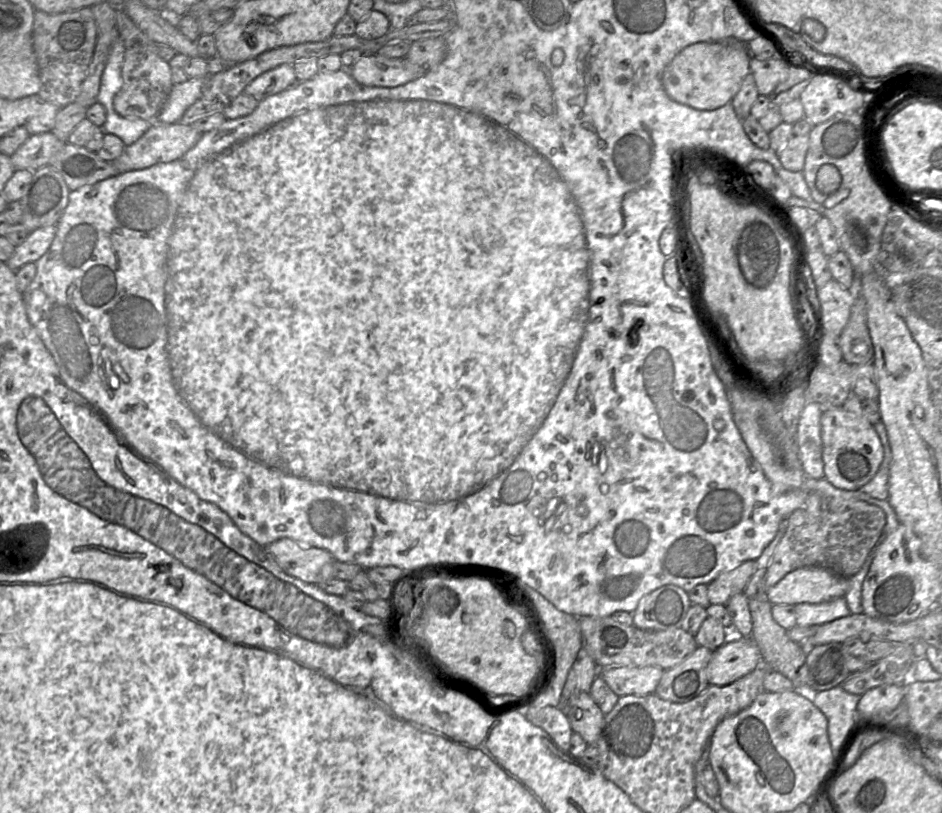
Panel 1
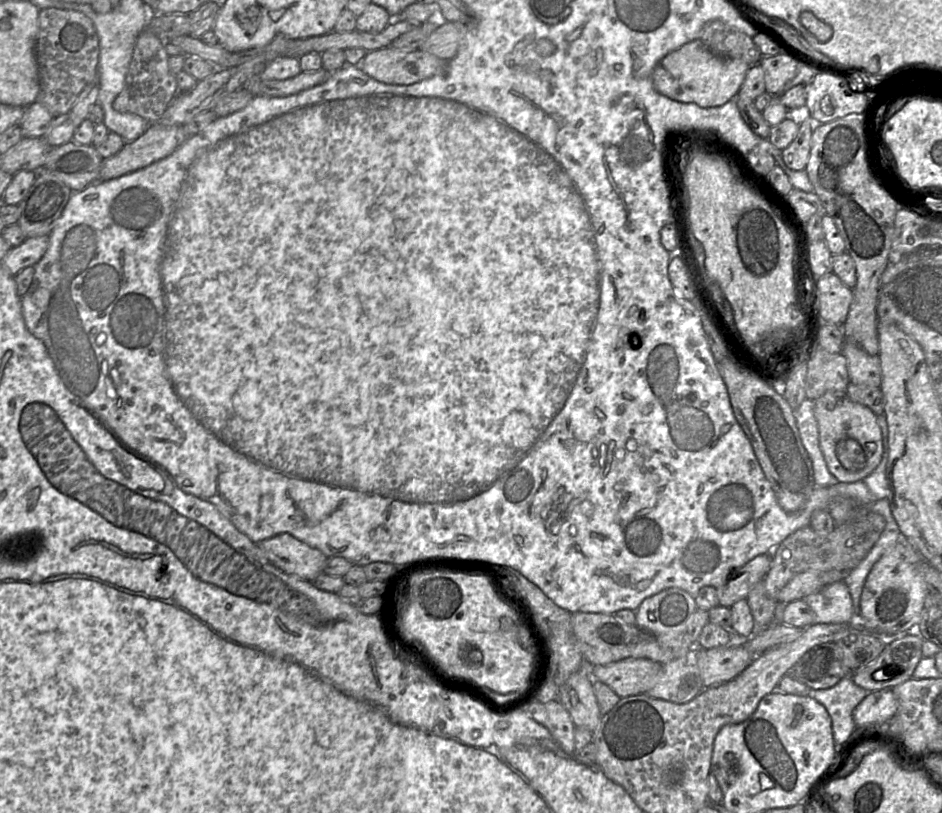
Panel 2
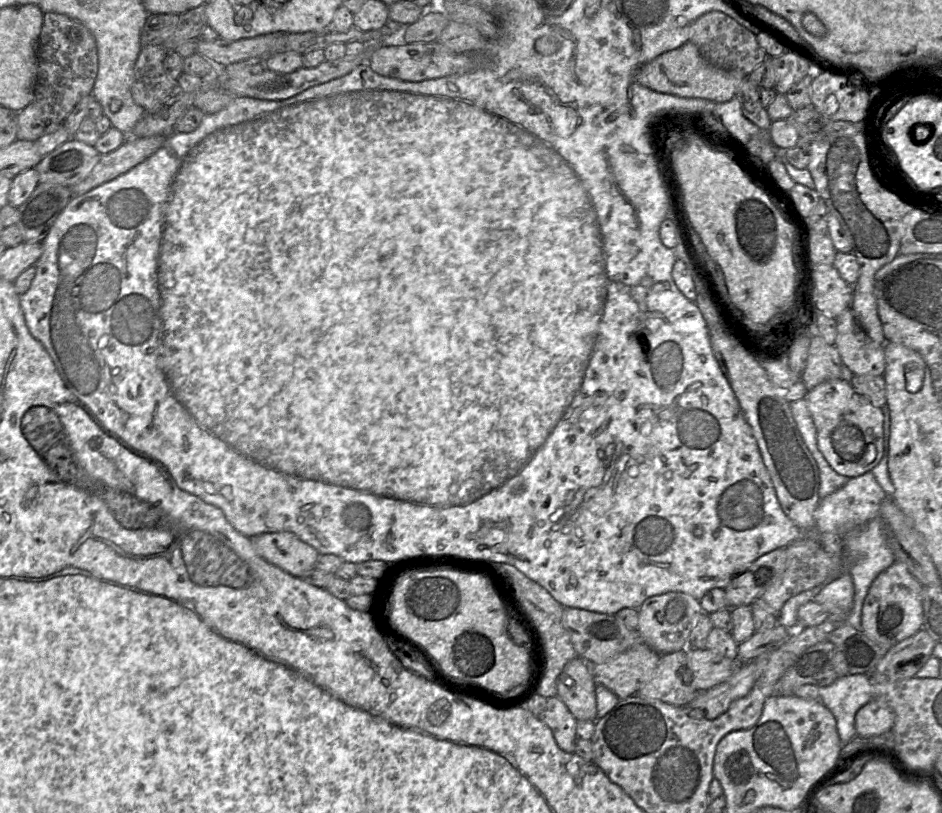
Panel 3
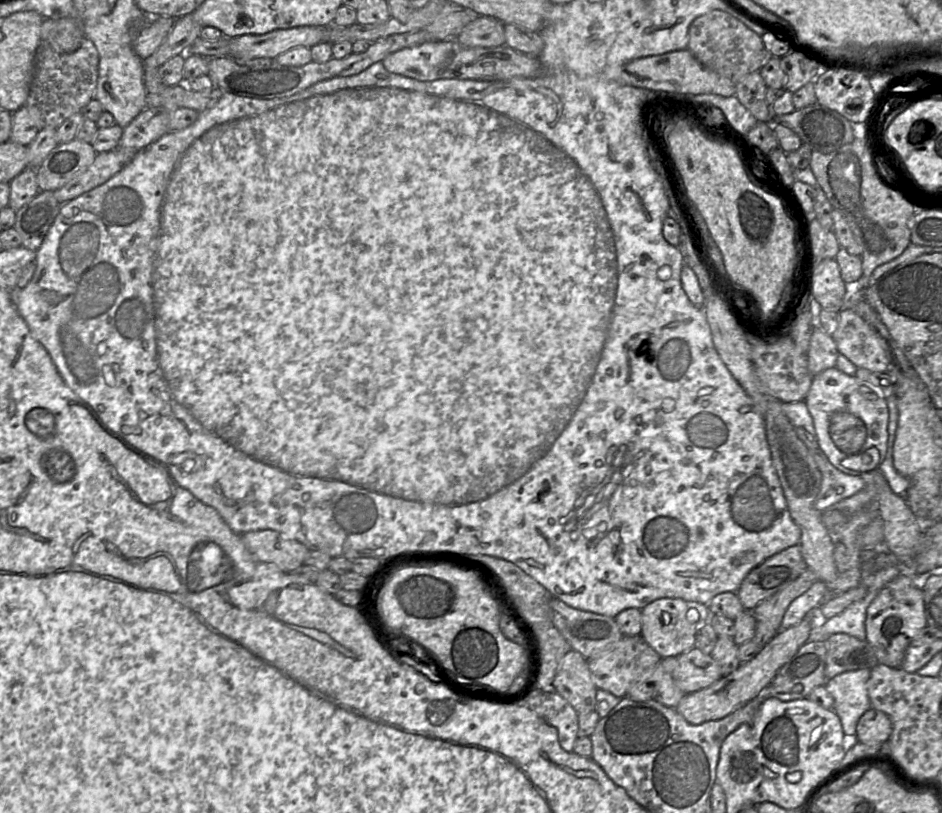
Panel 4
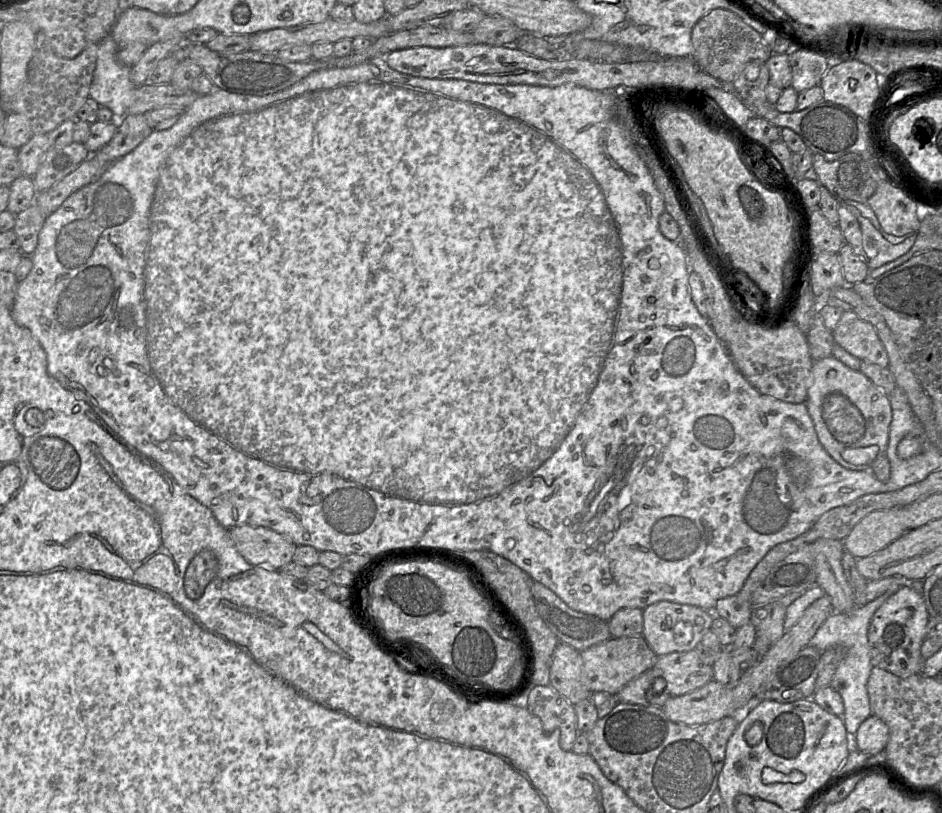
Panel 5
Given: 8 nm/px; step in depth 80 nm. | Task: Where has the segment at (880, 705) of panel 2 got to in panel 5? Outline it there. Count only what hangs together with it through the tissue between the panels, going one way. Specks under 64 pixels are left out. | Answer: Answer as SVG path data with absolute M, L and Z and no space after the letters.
M871 714L861 723L856 738L858 750L864 753L878 754L885 750L889 742L889 727L879 717Z

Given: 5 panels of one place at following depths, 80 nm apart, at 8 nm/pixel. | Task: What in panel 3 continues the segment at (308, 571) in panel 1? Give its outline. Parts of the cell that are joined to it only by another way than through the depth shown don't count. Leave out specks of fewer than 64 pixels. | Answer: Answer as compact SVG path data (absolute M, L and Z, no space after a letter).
M269 532L249 538L264 559L293 576L316 569L318 551L292 533Z

